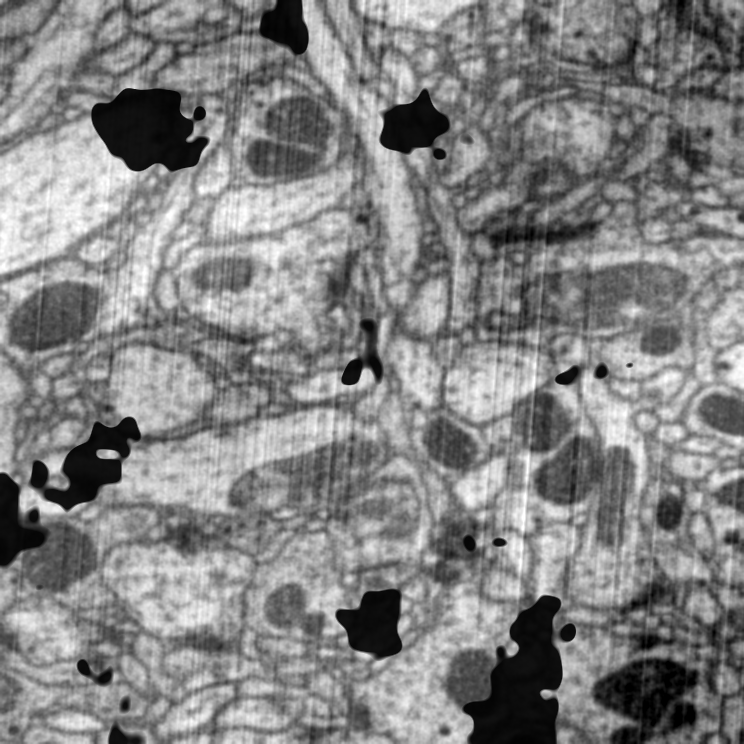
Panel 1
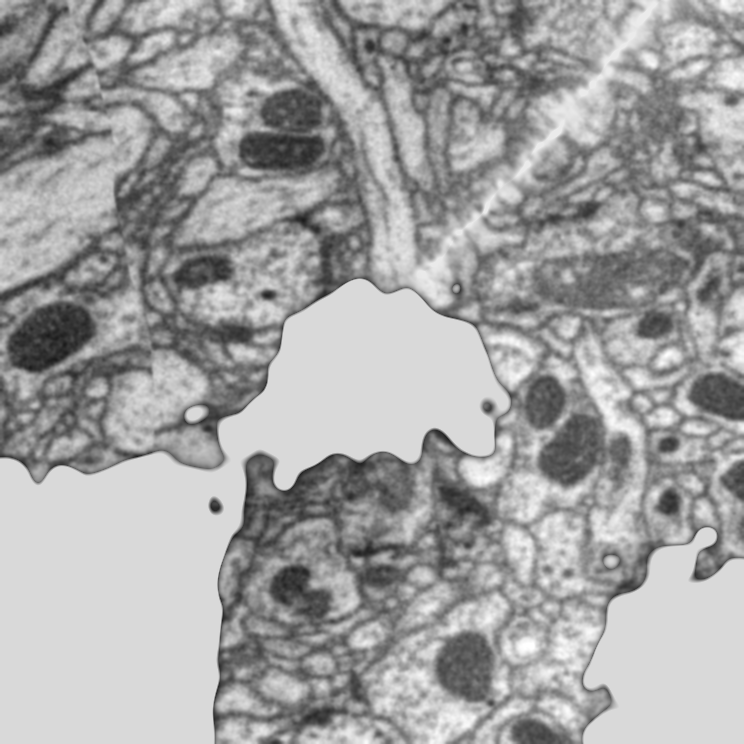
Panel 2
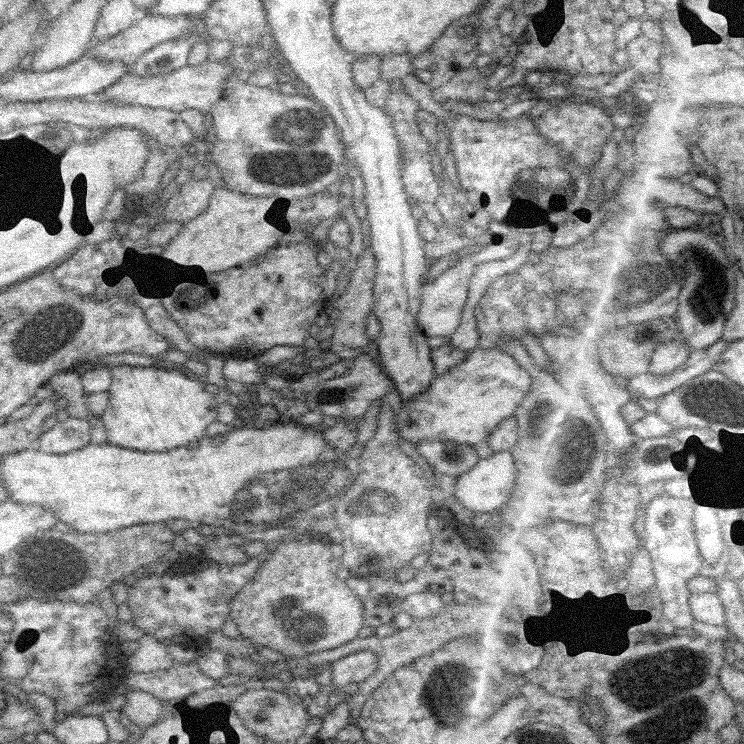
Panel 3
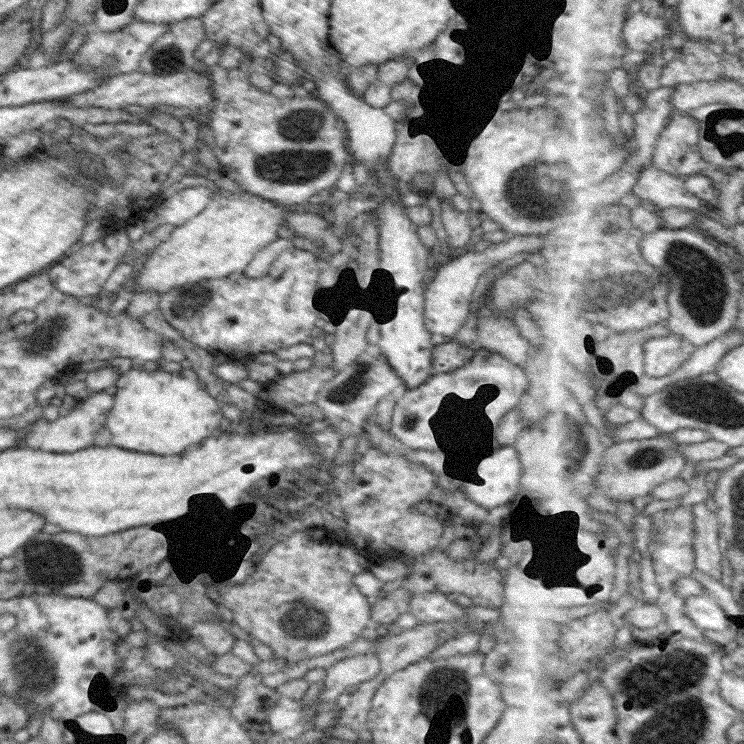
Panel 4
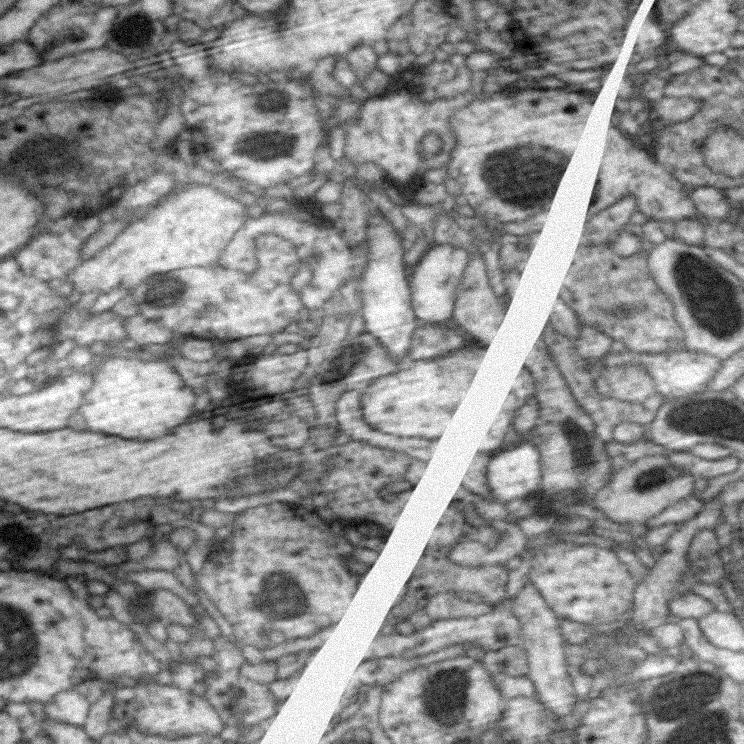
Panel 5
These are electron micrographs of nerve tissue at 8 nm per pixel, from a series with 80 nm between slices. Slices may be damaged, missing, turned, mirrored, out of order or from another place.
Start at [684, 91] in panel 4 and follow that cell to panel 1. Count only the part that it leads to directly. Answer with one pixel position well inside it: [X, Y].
[741, 83]

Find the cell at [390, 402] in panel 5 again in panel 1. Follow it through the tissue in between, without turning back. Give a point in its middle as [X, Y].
[488, 382]

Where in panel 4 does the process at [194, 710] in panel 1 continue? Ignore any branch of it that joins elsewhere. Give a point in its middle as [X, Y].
[162, 743]

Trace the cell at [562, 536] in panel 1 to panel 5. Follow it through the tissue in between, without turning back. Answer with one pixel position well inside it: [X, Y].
[588, 584]

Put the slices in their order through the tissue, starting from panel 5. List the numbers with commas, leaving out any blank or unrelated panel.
5, 4, 3, 2, 1

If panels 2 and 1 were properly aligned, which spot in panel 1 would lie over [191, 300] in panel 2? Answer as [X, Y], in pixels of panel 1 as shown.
[198, 308]

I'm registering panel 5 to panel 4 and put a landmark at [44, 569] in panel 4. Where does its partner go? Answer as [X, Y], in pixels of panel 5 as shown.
[14, 547]

